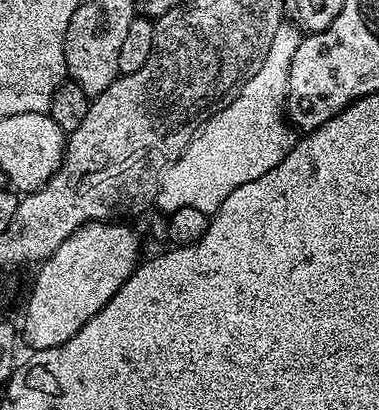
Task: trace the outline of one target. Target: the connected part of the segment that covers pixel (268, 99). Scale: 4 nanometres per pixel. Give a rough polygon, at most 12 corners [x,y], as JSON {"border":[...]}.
{"border":[[277,27],[263,66],[164,171],[156,210],[209,215],[289,155],[289,67]]}

